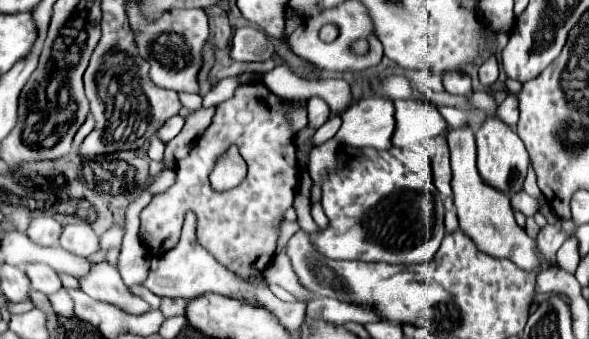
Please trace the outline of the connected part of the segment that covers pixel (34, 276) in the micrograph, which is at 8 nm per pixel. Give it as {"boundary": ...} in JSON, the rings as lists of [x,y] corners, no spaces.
{"boundary":[[[27,264],[25,274],[31,280],[31,288],[39,290],[43,294],[53,294],[61,288],[61,280],[53,268],[47,264]]]}

